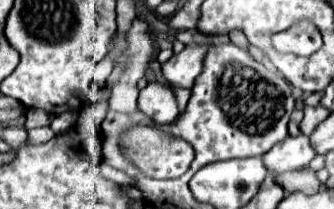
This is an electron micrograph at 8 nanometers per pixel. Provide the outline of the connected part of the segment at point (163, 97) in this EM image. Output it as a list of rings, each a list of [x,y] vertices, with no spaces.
[[[149,83],[145,89],[141,89],[137,105],[153,119],[155,125],[169,125],[179,115],[177,99],[169,87],[165,87],[165,83]]]

